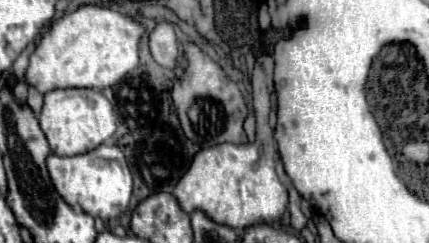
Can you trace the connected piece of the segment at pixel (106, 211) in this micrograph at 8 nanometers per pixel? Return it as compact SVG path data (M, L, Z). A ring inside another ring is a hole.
M98 146L82 156L72 156L72 158L62 158L56 154L50 154L46 158L48 172L52 178L52 184L56 192L72 206L80 208L92 218L118 218L132 196L132 174L126 164L126 158L118 146Z

